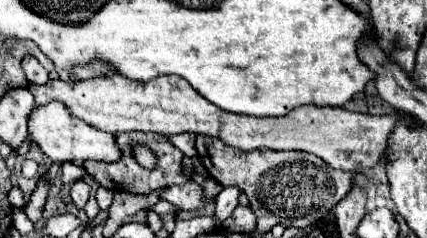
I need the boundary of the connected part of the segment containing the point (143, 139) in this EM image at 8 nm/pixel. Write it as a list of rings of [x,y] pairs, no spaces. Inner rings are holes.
[[[118,133],[118,145],[122,145],[122,161],[116,161],[116,163],[100,163],[100,161],[86,161],[84,163],[84,169],[86,173],[90,173],[102,187],[108,187],[110,191],[130,191],[130,193],[136,193],[136,195],[146,195],[146,193],[152,193],[154,189],[162,189],[162,187],[170,187],[170,185],[176,185],[176,183],[182,183],[182,151],[176,149],[168,137],[162,137],[158,133]],[[136,145],[144,145],[148,147],[158,163],[154,169],[144,169],[138,165],[138,161],[134,159],[134,153],[132,149]]]

